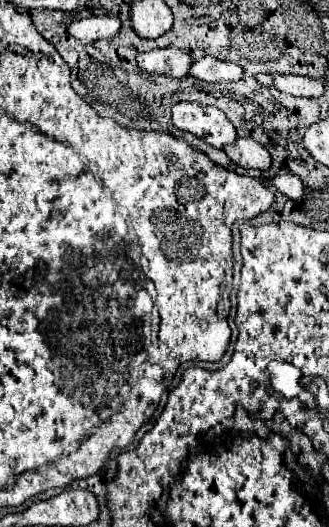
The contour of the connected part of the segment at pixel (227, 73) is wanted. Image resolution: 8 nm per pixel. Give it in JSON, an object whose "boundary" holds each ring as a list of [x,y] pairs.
{"boundary":[[[204,56],[190,66],[190,76],[206,82],[230,82],[242,78],[242,68],[234,62],[218,60],[214,56]]]}

